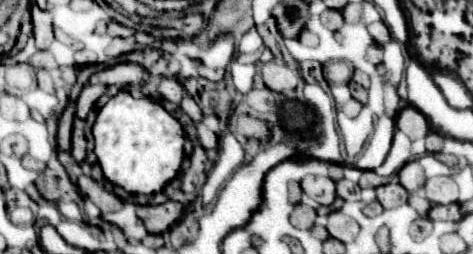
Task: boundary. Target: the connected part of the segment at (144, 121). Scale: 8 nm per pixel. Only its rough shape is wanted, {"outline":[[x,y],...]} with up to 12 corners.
{"outline":[[120,91],[92,133],[104,177],[162,193],[182,167],[184,129]]}

